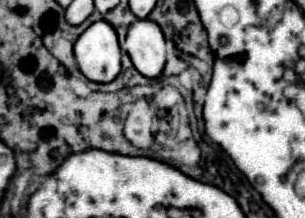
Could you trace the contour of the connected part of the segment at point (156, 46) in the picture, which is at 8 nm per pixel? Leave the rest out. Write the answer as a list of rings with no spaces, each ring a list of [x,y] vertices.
[[[139,20],[127,32],[125,50],[145,78],[157,78],[165,66],[165,38],[151,20]]]

